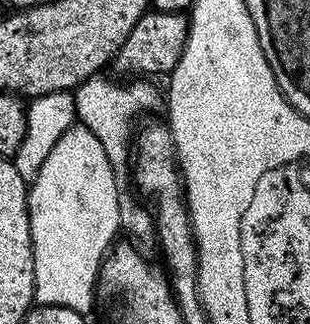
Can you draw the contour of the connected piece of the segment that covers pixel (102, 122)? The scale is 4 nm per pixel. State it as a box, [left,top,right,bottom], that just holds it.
[72,75,163,187]

